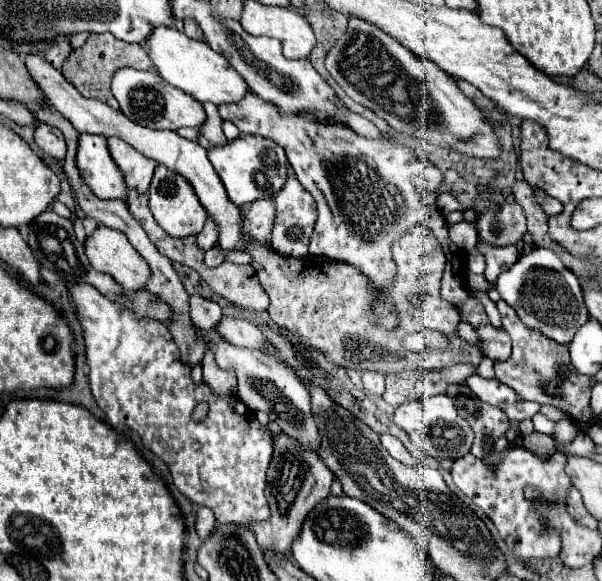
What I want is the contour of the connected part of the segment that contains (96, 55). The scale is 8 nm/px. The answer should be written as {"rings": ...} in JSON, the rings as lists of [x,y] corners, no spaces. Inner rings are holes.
{"rings":[[[101,33],[101,35],[89,35],[87,43],[73,51],[69,55],[69,59],[63,63],[63,69],[61,73],[67,77],[67,81],[71,81],[79,93],[83,97],[93,97],[93,99],[101,99],[105,101],[107,105],[111,105],[113,109],[119,109],[111,89],[109,89],[109,83],[111,83],[111,77],[115,73],[115,69],[121,69],[121,67],[133,67],[133,69],[153,69],[145,49],[137,43],[127,43],[127,41],[121,41],[121,39],[115,39],[111,33]]]}

